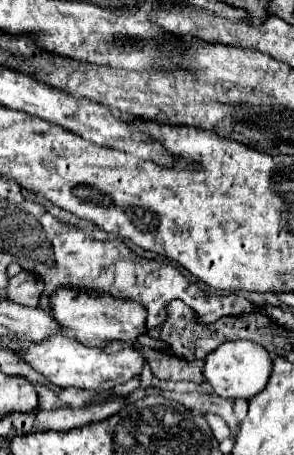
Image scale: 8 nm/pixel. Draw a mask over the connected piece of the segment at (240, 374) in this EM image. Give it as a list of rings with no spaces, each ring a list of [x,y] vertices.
[[[229,341],[217,347],[211,355],[207,355],[203,377],[219,397],[251,399],[253,395],[265,389],[265,383],[269,381],[271,371],[273,371],[273,359],[263,347],[259,347],[253,341]]]

